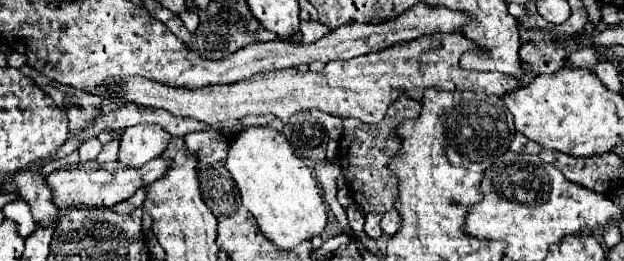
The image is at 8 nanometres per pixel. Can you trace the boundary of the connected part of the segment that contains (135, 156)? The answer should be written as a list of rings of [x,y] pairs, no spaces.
[[[140,124],[130,126],[122,132],[120,138],[120,150],[118,150],[118,162],[124,166],[140,168],[152,158],[158,158],[170,142],[170,134],[164,132],[160,126],[152,124]]]

